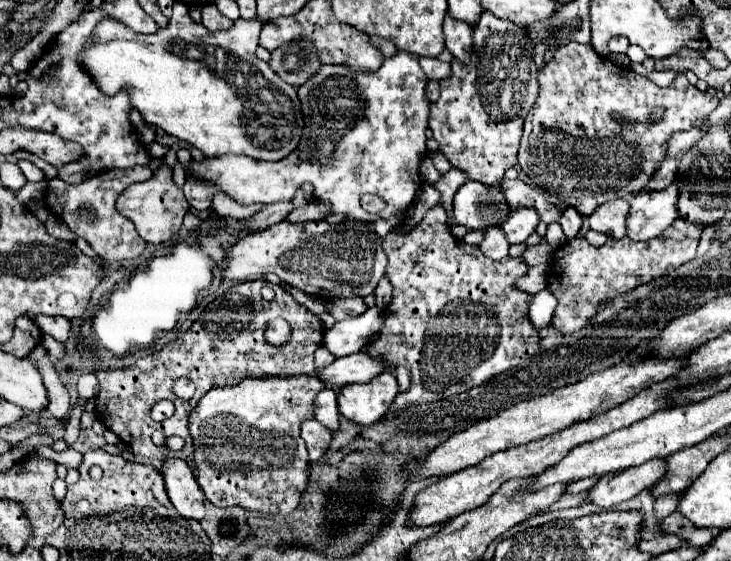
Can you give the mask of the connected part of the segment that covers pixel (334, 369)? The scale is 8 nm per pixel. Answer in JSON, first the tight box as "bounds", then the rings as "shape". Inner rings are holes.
{"bounds":[319,352,387,390],"shape":[[[357,352],[333,360],[327,368],[321,370],[319,378],[333,390],[339,390],[347,384],[371,382],[371,378],[385,372],[385,368],[387,362],[383,358],[373,358],[367,352]]]}

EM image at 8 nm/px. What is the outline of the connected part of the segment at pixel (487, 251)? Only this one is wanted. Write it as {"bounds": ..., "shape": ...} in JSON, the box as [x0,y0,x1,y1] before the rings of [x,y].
{"bounds":[479,228,507,260],"shape":[[[491,228],[491,230],[487,230],[483,242],[479,244],[479,250],[491,260],[501,260],[503,258],[503,246],[507,248],[507,240],[505,240],[501,228]]]}

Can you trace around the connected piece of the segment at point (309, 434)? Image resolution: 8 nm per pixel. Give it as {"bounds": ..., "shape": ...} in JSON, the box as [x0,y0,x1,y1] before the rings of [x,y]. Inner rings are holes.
{"bounds":[301,420,331,462],"shape":[[[305,420],[303,422],[303,426],[301,426],[301,438],[307,444],[311,462],[317,462],[319,458],[323,458],[323,454],[331,446],[331,430],[327,430],[317,420]]]}

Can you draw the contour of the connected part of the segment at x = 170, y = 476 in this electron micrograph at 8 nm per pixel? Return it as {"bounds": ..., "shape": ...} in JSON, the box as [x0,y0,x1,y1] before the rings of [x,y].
{"bounds":[163,458,205,520],"shape":[[[169,458],[165,460],[163,478],[167,486],[169,500],[177,508],[177,512],[183,518],[203,520],[205,518],[205,494],[199,490],[199,484],[195,482],[195,476],[185,460]]]}

